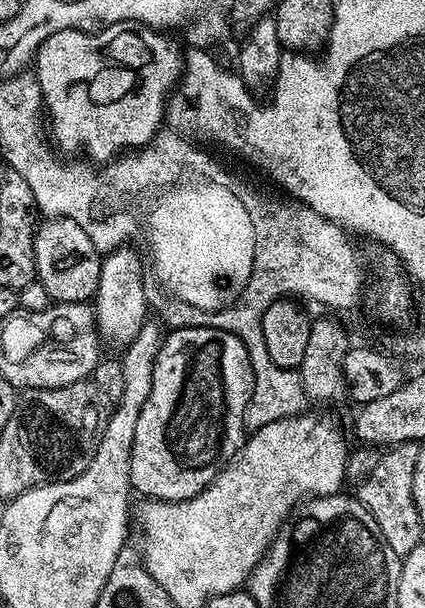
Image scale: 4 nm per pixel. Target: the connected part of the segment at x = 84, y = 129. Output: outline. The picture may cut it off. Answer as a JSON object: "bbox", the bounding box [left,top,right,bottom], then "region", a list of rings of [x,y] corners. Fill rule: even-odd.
{"bbox":[35,20,185,162],"region":[[[128,20],[96,32],[63,30],[41,43],[35,57],[35,75],[51,121],[51,138],[58,149],[86,152],[90,161],[108,162],[126,150],[140,150],[153,143],[154,136],[162,131],[170,93],[177,87],[185,67],[183,48],[165,36],[168,35],[160,28]]]}

